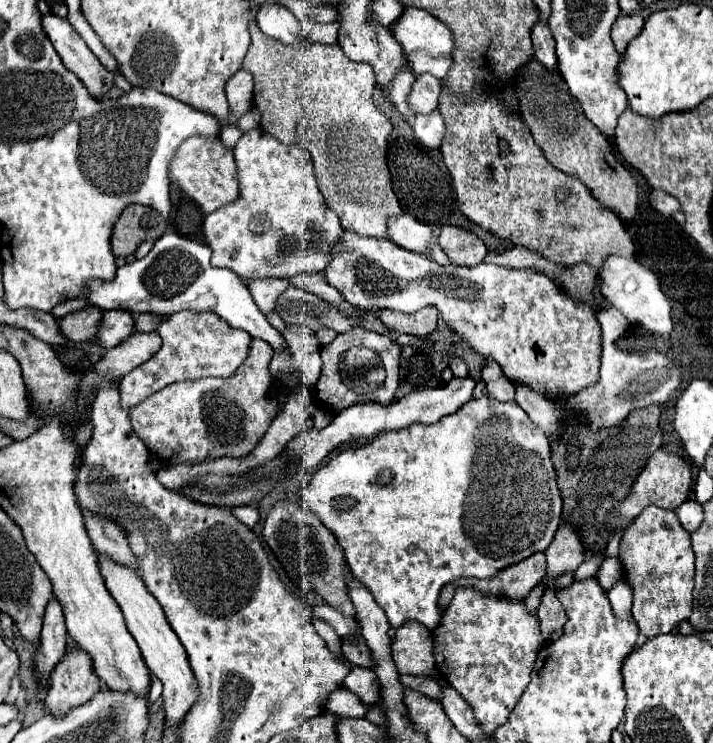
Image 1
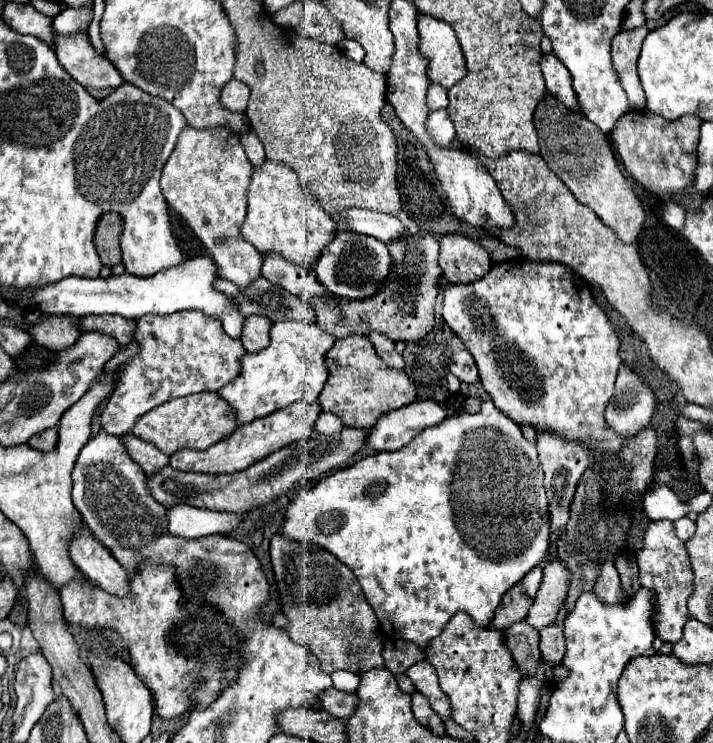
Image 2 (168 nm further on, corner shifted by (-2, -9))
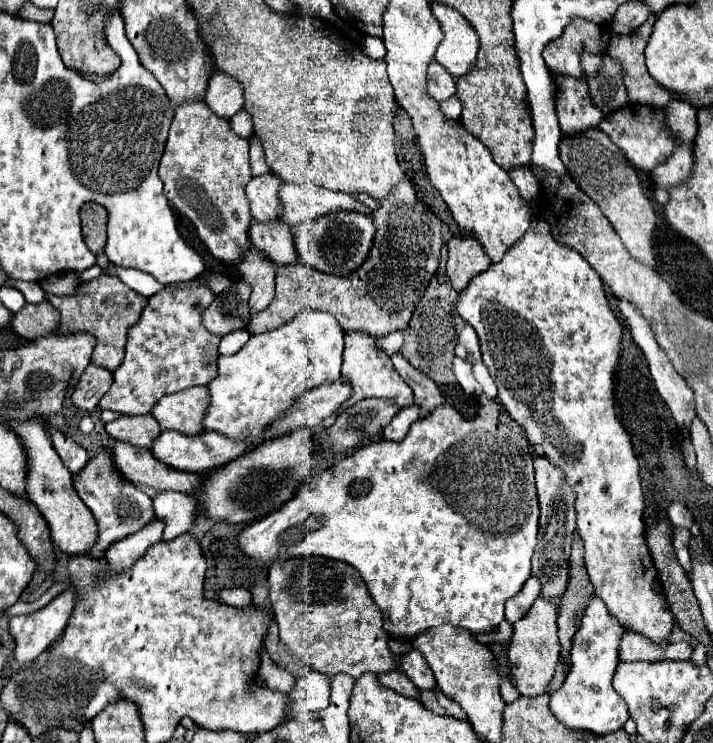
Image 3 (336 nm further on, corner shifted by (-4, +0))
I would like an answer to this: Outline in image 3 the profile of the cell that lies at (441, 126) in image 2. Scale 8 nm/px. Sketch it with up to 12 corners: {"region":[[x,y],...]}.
{"region":[[458,97],[440,103],[448,119],[460,119],[462,103]]}

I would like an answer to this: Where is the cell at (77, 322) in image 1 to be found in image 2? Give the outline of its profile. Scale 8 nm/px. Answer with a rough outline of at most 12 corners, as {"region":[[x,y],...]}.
{"region":[[52,316],[28,332],[48,350],[66,350],[82,336],[78,320]]}

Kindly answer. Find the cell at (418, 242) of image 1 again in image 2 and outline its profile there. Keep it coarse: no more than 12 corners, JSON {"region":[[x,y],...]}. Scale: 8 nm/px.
{"region":[[352,208],[332,216],[338,230],[384,244],[406,238],[390,214]]}

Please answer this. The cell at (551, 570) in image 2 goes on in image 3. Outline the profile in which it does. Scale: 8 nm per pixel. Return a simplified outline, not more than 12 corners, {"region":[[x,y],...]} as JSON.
{"region":[[538,597],[514,623],[510,673],[522,695],[548,691],[560,643],[556,607]]}

